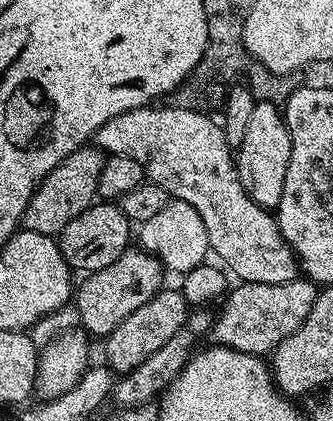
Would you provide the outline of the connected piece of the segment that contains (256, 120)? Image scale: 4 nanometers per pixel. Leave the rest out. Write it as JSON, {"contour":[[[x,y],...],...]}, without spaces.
{"contour":[[[259,102],[251,112],[243,144],[236,147],[237,175],[251,200],[270,212],[276,211],[283,200],[283,180],[287,176],[287,164],[291,164],[291,136],[285,123],[282,107],[275,102]]]}

